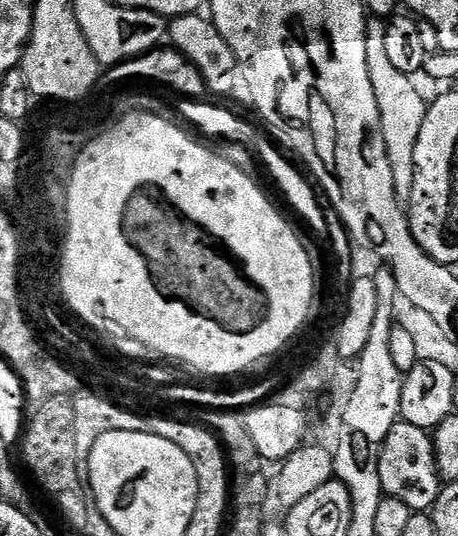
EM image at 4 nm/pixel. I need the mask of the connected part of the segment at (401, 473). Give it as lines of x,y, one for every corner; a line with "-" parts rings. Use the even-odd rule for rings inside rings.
401,421
392,425
380,453
380,485
389,498
404,501
411,512
426,513
433,508
442,482
436,469
431,432

